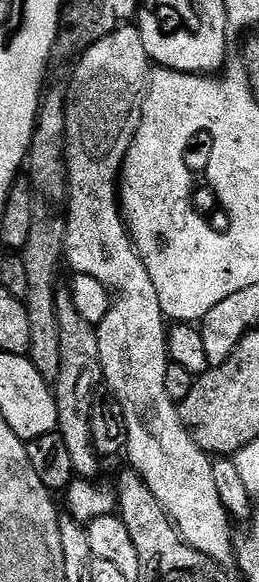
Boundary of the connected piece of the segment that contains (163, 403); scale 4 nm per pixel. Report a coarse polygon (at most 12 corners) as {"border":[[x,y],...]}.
{"border":[[127,24],[65,87],[66,253],[125,457],[213,562],[236,554],[211,455],[164,385],[168,319],[118,181],[152,73]]}

